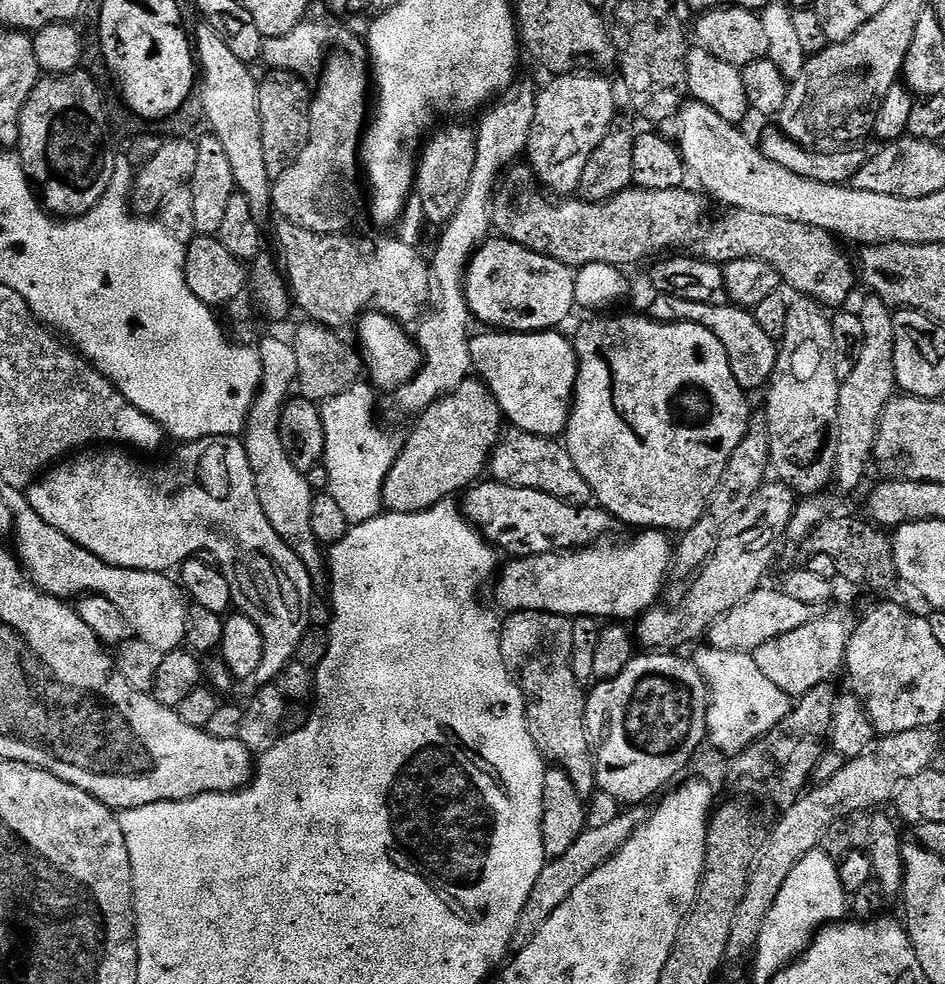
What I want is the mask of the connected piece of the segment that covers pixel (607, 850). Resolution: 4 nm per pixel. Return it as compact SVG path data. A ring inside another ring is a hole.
M640 810L621 811L620 816L614 818L614 822L608 823L607 826L585 827L578 842L574 842L574 846L570 846L570 850L566 850L562 858L548 860L542 874L538 874L538 882L534 882L534 890L530 890L530 898L526 898L522 918L518 918L518 926L512 939L512 948L519 950L526 947L534 938L536 931L550 918L550 914L558 910L558 906L562 906L562 902L566 902L566 898L570 898L570 894L574 894L574 889L586 877L594 874L598 866L605 864L636 833L645 819L645 813L640 813Z

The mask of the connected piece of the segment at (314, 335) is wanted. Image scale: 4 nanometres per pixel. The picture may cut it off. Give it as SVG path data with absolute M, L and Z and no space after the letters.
M304 322L304 325L297 330L296 337L291 337L290 343L298 358L296 384L303 399L317 402L329 400L350 390L350 386L354 386L361 379L361 357L357 349L355 347L352 349L340 336L343 335L339 331L325 328L323 324Z

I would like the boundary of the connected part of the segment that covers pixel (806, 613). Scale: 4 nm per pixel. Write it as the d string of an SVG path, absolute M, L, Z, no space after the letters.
M762 586L754 594L750 594L746 602L734 606L734 610L718 618L718 622L714 622L706 633L707 643L718 650L752 654L758 646L770 642L770 638L790 634L790 630L798 630L798 626L806 626L806 622L817 619L817 605L798 602L779 587L768 587Z

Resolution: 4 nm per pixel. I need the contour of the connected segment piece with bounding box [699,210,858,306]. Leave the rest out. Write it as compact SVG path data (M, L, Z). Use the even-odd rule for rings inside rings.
M728 210L725 213L721 220L713 222L712 229L709 232L707 229L699 241L700 248L704 251L701 252L703 259L721 266L734 262L738 258L765 260L770 262L770 266L774 266L774 270L778 270L781 281L791 288L793 293L809 300L816 300L825 306L831 306L831 304L847 305L844 303L851 298L852 291L856 288L856 280L858 284L858 272L853 261L851 264L847 254L840 249L842 247L841 241L831 232L814 226L806 226L802 222L794 222L790 218L782 218L781 216L767 216L766 214L754 214L739 210Z

